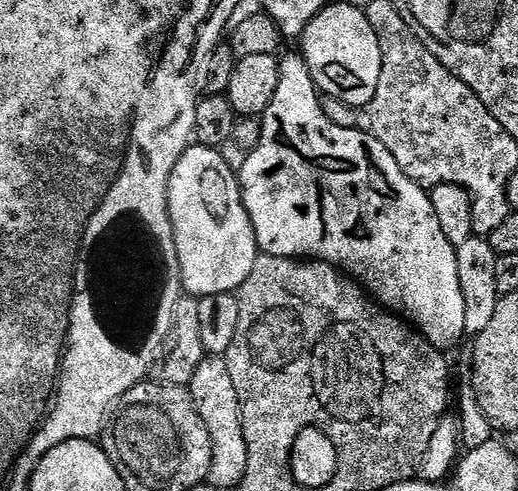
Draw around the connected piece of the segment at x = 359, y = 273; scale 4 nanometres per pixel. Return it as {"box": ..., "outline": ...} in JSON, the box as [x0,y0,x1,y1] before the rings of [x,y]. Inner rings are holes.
{"box":[239,52,467,352],"outline":[[[297,52],[287,54],[280,59],[279,88],[275,90],[275,96],[261,118],[263,136],[257,147],[244,155],[245,163],[239,166],[241,199],[247,208],[253,231],[257,237],[258,251],[261,254],[270,254],[280,258],[328,262],[330,266],[335,266],[346,275],[356,279],[385,309],[393,311],[394,314],[412,323],[435,349],[450,352],[449,350],[455,349],[461,341],[466,341],[467,338],[465,332],[467,316],[463,305],[463,288],[459,286],[457,248],[451,244],[451,240],[447,240],[447,236],[443,236],[443,228],[439,225],[438,218],[435,217],[435,208],[431,204],[426,187],[420,186],[418,182],[413,182],[406,176],[403,168],[399,168],[399,164],[395,164],[395,156],[391,156],[391,152],[387,152],[387,148],[383,148],[383,144],[373,133],[351,128],[339,128],[339,124],[331,124],[331,120],[327,120],[327,116],[323,112],[322,95],[313,82],[304,57]]]}

